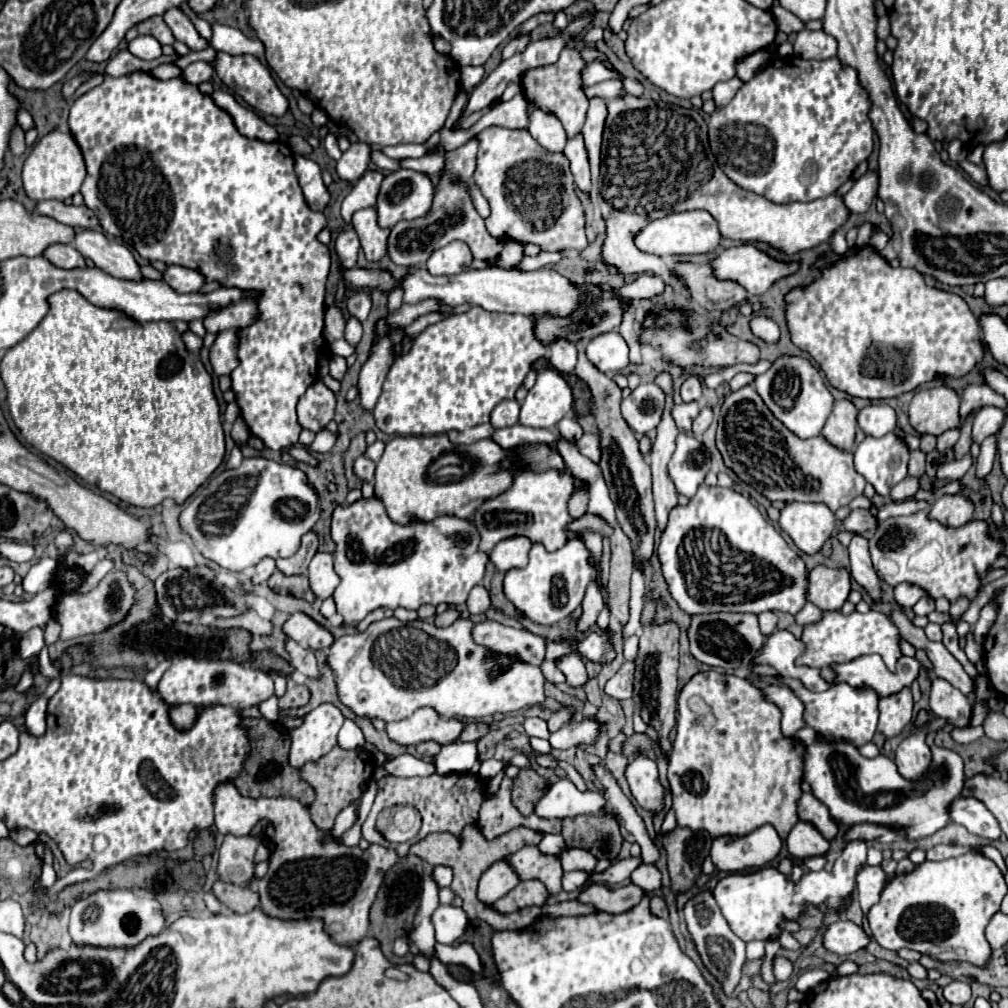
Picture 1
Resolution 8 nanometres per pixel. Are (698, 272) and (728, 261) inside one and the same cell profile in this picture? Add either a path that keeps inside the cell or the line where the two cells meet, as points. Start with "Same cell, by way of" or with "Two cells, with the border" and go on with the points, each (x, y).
Two cells, with the border (711, 261), (714, 274), (716, 276), (719, 276), (719, 279), (736, 281), (737, 283), (739, 283), (739, 285), (742, 285), (748, 291), (750, 297)

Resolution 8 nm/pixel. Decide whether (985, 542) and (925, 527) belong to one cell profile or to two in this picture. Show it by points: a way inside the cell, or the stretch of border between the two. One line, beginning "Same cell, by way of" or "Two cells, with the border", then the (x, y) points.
Same cell, by way of (972, 531), (961, 534)

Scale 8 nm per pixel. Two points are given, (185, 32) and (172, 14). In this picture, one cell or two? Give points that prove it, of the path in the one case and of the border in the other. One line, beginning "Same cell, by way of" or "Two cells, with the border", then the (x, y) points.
Same cell, by way of (181, 23)

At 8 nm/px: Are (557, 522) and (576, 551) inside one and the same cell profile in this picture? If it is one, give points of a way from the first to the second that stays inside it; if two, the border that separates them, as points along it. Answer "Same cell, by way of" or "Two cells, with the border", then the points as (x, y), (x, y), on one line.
Two cells, with the border (553, 552), (560, 549), (568, 538), (572, 536), (580, 537), (591, 550), (592, 559), (590, 562), (592, 564)

